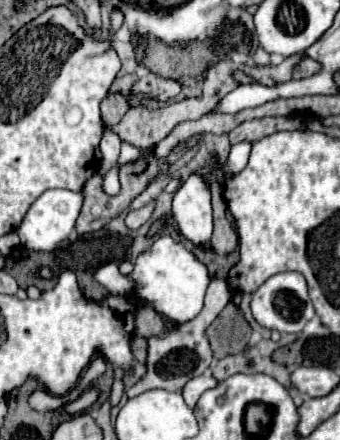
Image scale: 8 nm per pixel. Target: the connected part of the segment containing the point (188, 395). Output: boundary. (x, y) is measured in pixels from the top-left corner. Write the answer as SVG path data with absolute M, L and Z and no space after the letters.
M200 375L200 377L194 377L190 379L184 387L182 387L182 397L186 401L186 405L192 409L196 405L196 401L200 399L200 395L206 391L206 389L212 389L214 385L218 385L218 381L214 377L208 377L208 375Z

